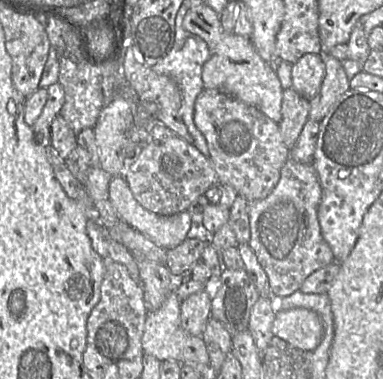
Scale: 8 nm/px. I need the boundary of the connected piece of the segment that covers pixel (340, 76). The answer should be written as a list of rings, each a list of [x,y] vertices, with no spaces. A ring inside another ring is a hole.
[[[319,53],[325,64],[325,76],[317,95],[309,100],[309,119],[320,122],[334,103],[350,90],[349,80],[341,61],[329,54]]]

